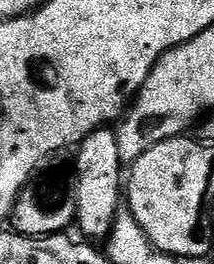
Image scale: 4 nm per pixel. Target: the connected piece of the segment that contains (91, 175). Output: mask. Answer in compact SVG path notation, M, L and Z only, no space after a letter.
M105 126L89 133L89 137L85 137L79 144L77 154L79 156L75 159L73 178L77 197L74 226L79 227L80 236L91 241L103 241L110 235L115 219L119 216L121 196L125 191L125 164L117 149L116 132L110 126Z

